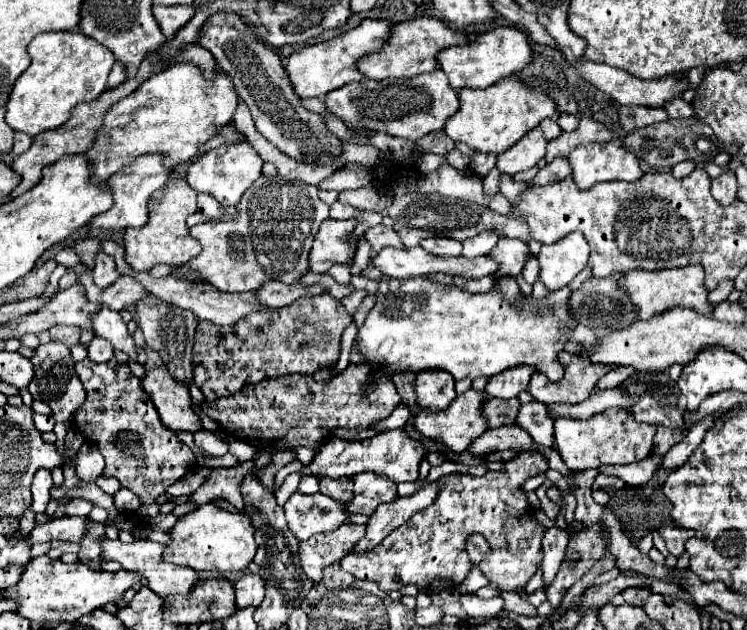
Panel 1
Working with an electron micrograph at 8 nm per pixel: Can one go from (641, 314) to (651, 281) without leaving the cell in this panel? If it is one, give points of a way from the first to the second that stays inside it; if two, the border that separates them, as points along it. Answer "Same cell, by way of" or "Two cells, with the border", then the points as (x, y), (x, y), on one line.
Same cell, by way of (645, 298)

